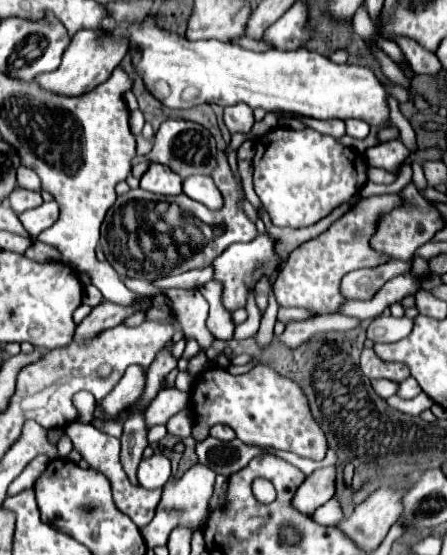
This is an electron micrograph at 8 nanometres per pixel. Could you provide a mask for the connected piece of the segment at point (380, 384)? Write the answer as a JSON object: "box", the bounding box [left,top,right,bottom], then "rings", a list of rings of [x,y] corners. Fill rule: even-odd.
{"box":[372,379,398,399],"rings":[[[372,379],[372,389],[382,397],[382,399],[388,399],[390,395],[394,395],[398,391],[398,383],[394,381],[388,381],[388,379]]]}

